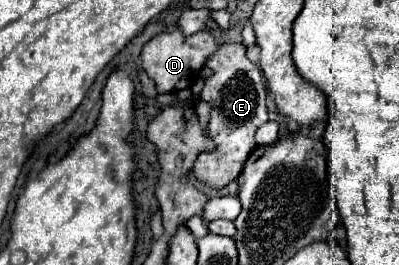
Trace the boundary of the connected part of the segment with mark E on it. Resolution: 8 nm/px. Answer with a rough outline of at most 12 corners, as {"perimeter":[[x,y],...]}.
{"perimeter":[[221,44],[199,98],[213,104],[217,148],[193,164],[223,188],[239,176],[269,120],[259,68]]}

